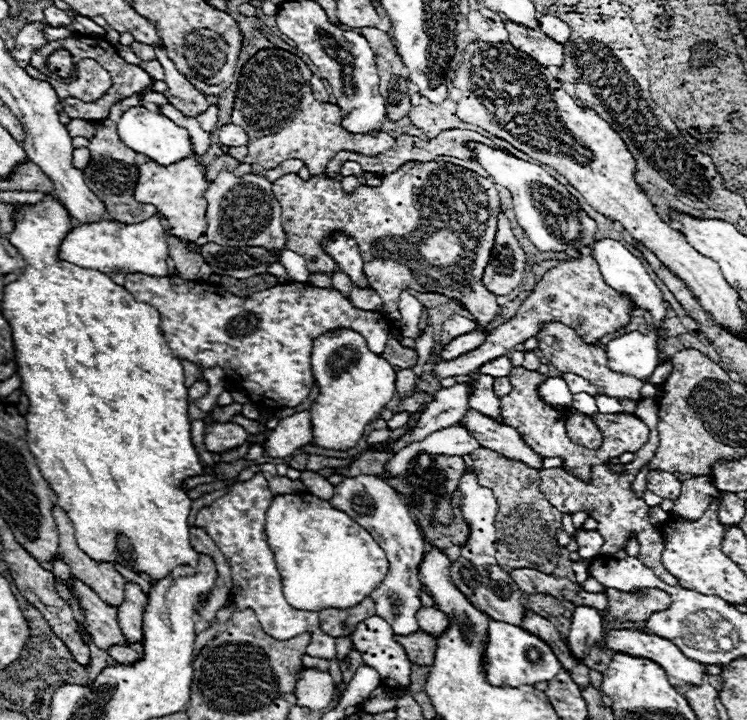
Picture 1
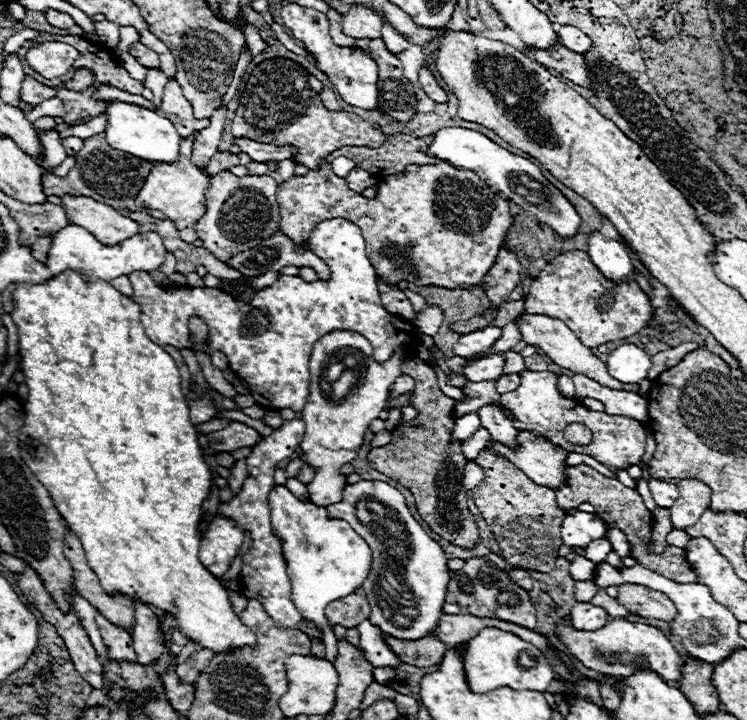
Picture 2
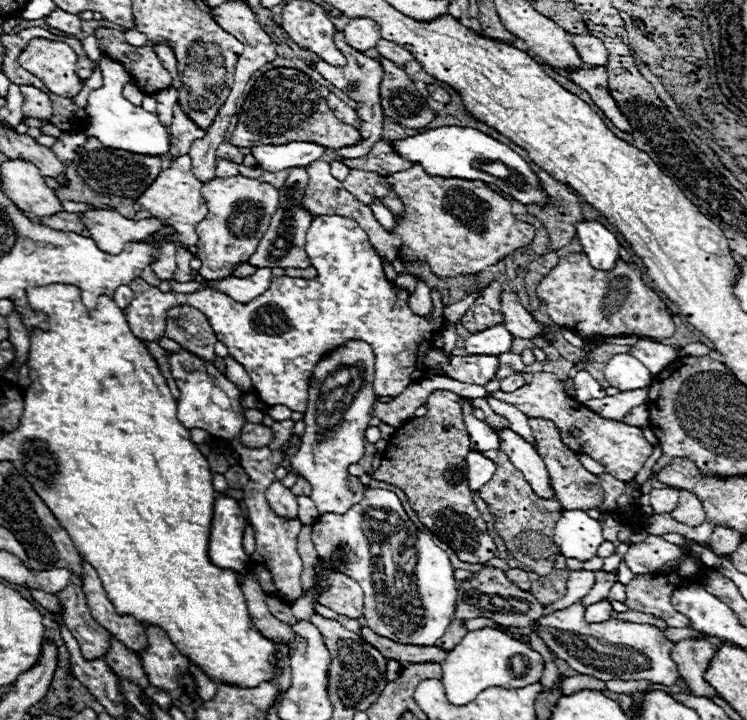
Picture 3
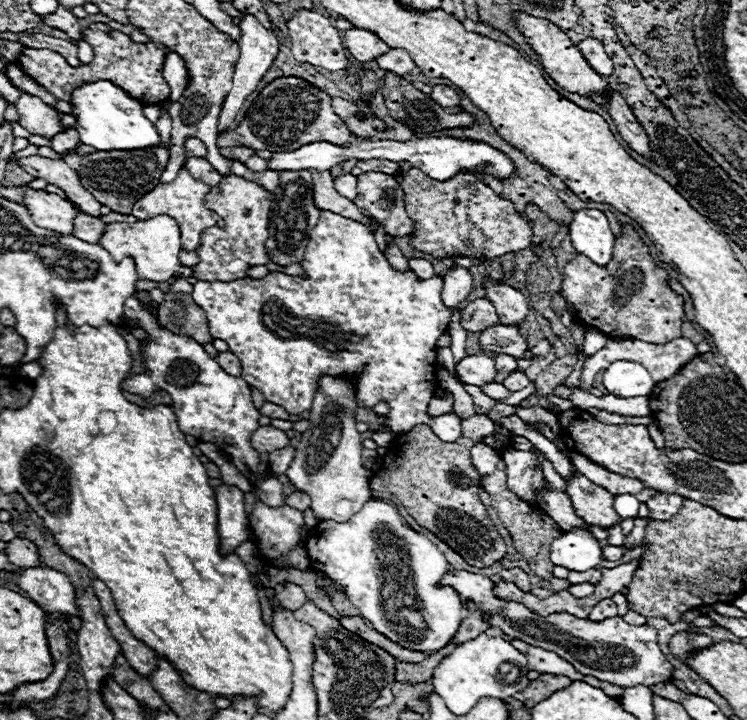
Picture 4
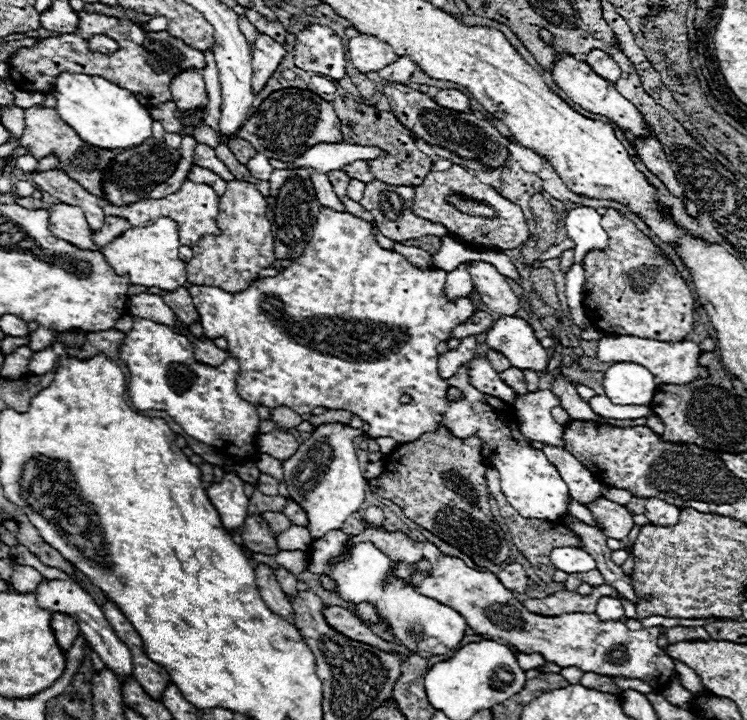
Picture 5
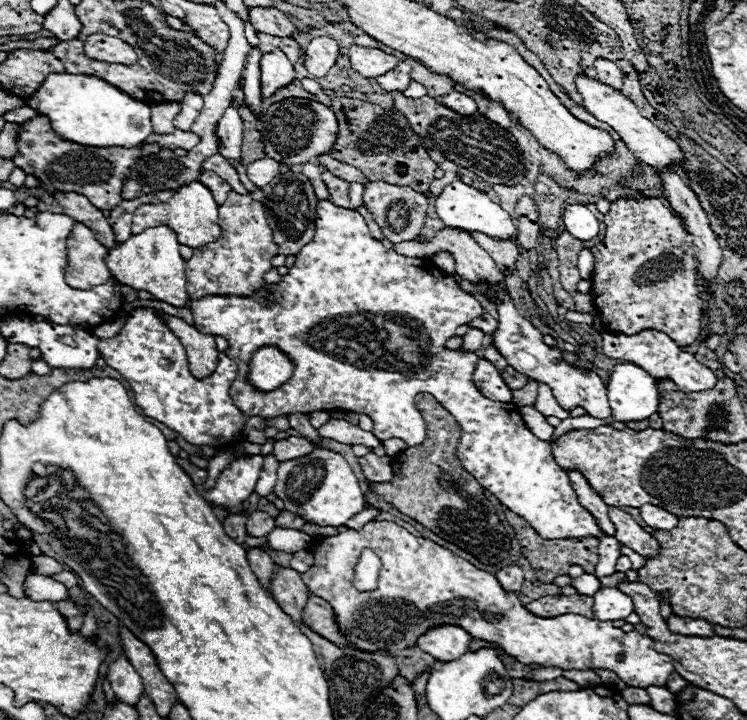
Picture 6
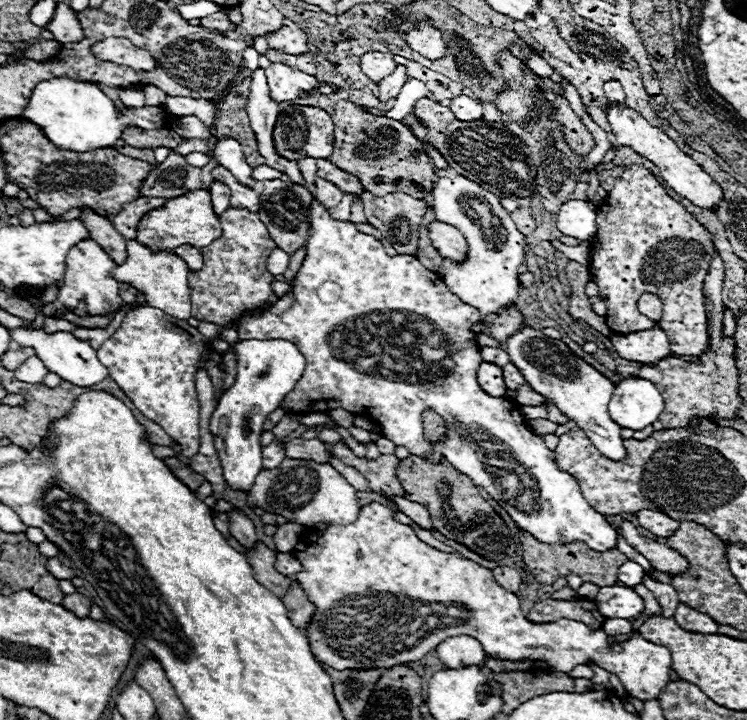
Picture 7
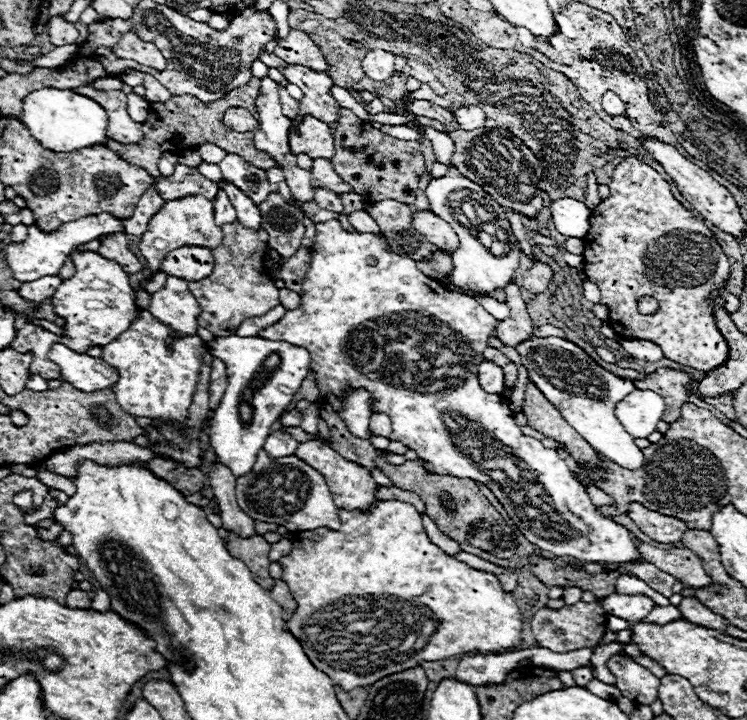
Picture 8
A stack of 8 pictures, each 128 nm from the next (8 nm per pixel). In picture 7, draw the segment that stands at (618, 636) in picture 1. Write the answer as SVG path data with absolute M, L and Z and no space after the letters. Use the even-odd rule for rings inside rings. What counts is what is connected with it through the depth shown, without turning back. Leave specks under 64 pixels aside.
M372 502L372 504L366 504L360 508L360 516L354 524L350 526L336 526L336 524L330 524L326 528L326 534L318 534L316 530L304 530L300 534L300 540L294 548L294 556L300 560L302 564L302 570L298 574L294 574L296 582L300 584L300 588L304 590L304 594L308 596L308 600L312 600L312 604L316 604L316 612L312 614L312 620L304 632L304 636L308 636L308 644L312 648L312 654L316 656L316 660L320 664L326 664L330 668L336 668L336 670L360 670L360 668L394 668L394 666L402 666L402 664L408 664L408 662L416 662L416 660L422 660L428 652L436 650L436 646L440 642L444 642L446 638L452 638L452 636L460 636L460 634L466 634L466 636L472 636L476 640L480 640L482 648L486 654L490 654L492 658L498 658L498 660L546 660L550 664L550 668L556 672L564 672L564 674L570 674L570 670L574 670L578 664L586 664L586 660L592 660L596 662L600 668L608 670L610 674L616 674L620 678L620 682L624 684L624 690L632 696L632 698L638 698L642 702L648 702L648 700L656 700L658 692L668 684L668 672L670 672L670 652L668 648L664 646L658 646L658 644L652 644L648 640L644 640L642 636L634 636L622 644L614 644L610 642L610 638L604 634L604 630L596 630L592 632L586 624L582 622L576 622L576 620L558 620L558 622L552 622L552 624L534 624L534 622L528 622L520 610L520 600L516 594L512 592L506 592L492 576L492 572L472 560L466 560L466 558L460 558L456 554L446 554L446 552L440 552L432 546L428 546L426 542L422 542L418 536L416 536L416 530L408 524L400 524L398 520L394 520L394 514L398 512L398 506L394 502L390 504L382 504L382 502Z

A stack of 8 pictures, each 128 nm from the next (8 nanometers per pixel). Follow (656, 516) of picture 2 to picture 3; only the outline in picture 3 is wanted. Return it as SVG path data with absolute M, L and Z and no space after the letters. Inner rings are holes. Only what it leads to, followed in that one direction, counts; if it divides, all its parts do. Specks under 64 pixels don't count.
M648 536L646 542L632 546L626 554L626 566L632 574L652 574L660 564L676 560L682 550L670 542L664 542L660 536Z

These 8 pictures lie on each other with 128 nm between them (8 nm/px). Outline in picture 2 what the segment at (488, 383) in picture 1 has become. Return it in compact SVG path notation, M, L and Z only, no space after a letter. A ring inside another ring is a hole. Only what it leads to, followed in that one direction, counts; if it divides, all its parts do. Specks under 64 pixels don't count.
M482 406L478 414L482 426L490 432L490 436L494 440L500 440L500 444L508 444L508 448L512 448L512 440L516 440L516 432L518 432L512 426L512 422L506 420L506 416L496 406Z

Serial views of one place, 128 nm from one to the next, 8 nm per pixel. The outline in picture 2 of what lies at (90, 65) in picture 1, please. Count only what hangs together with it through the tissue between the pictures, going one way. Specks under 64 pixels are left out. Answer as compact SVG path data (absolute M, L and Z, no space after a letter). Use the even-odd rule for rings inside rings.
M78 70L78 72L74 74L74 78L72 78L70 82L66 82L64 86L66 86L66 88L70 88L70 90L80 92L80 90L90 88L90 86L92 86L92 82L94 82L92 72L88 72L88 70ZM26 76L22 80L22 100L24 102L28 102L28 104L40 104L40 102L44 102L48 98L54 98L54 96L56 96L56 90L36 82L34 78Z

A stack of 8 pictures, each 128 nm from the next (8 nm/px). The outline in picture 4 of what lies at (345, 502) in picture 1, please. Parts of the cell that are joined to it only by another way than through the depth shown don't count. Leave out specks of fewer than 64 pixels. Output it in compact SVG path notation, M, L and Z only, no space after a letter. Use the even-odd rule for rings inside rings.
M368 500L364 508L348 522L324 520L316 524L308 532L306 552L310 558L310 566L340 584L344 588L346 598L360 610L362 618L370 620L376 632L388 636L396 644L416 652L436 652L448 646L454 634L458 632L460 622L466 614L460 598L452 588L434 588L434 584L450 568L448 560L426 536L402 526L396 508L392 508L390 504Z

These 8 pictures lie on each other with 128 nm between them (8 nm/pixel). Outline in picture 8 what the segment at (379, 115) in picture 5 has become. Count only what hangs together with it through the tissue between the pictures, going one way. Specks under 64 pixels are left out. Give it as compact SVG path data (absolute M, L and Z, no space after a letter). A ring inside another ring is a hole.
M340 108L340 122L334 128L334 148L336 148L336 152L334 152L334 158L332 158L332 166L334 166L336 174L340 174L340 178L344 182L352 184L352 192L364 196L364 200L368 204L388 200L388 198L400 200L402 204L414 204L416 192L418 192L418 176L426 170L424 156L422 156L418 142L406 142L406 140L396 140L392 136L386 136L380 130L372 128L370 122L356 118L352 114L352 110Z

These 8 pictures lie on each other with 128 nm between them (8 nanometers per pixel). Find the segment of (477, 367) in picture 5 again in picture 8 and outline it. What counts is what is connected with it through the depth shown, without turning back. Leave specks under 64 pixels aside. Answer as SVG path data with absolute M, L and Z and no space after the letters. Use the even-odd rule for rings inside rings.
M482 362L478 366L478 380L480 380L480 386L486 390L486 392L492 392L492 394L502 394L504 390L504 372L500 366L496 366L494 362Z

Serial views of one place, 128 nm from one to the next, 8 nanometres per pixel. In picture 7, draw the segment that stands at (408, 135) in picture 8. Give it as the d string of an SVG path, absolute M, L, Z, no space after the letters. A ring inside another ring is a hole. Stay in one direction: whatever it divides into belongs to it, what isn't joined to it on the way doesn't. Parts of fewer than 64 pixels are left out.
M420 138L422 140L422 144L424 144L424 150L426 150L426 154L432 158L432 162L436 164L436 168L448 168L448 164L446 164L446 160L440 156L440 152L436 150L436 148L430 148L430 144L424 140L424 138Z

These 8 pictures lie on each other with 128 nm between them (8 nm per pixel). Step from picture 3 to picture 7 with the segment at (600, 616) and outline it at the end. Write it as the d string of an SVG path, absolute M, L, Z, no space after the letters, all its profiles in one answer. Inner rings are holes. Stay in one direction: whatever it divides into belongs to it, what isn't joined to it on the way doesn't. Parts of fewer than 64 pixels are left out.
M604 586L598 590L594 604L604 618L636 618L644 612L644 600L626 586Z

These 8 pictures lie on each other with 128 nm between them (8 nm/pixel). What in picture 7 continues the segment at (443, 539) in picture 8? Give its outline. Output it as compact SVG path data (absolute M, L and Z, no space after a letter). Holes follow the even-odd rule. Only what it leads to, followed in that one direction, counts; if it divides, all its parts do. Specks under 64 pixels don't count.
M382 496L394 501L399 510L404 512L418 528L422 528L422 530L434 530L432 522L430 522L430 514L428 514L428 510L424 506L398 496Z

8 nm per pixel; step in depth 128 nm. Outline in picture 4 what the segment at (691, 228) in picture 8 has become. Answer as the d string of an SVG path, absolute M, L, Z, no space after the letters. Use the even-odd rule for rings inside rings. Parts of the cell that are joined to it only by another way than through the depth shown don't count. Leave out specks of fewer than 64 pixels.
M630 224L622 226L614 244L612 262L604 268L584 256L576 256L566 264L560 296L576 306L576 322L596 328L610 338L636 338L650 344L666 344L682 336L680 330L686 318L684 298L672 292L668 286L668 272L654 264L648 246Z

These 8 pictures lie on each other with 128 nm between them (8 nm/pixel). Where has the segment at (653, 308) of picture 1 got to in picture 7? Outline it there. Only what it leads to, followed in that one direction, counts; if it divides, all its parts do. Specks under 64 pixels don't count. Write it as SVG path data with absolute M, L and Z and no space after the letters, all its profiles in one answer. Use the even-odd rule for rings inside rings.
M568 200L556 214L556 228L578 240L592 240L596 234L596 206L586 200Z

